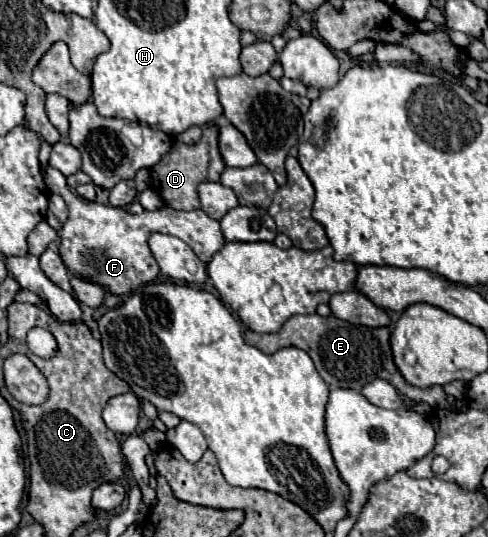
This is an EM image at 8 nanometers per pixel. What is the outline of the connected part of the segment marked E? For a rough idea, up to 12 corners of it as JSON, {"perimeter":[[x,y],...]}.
{"perimeter":[[292,316],[244,340],[264,354],[308,352],[330,388],[388,380],[410,400],[450,406],[442,386],[416,388],[392,360],[390,328]]}

